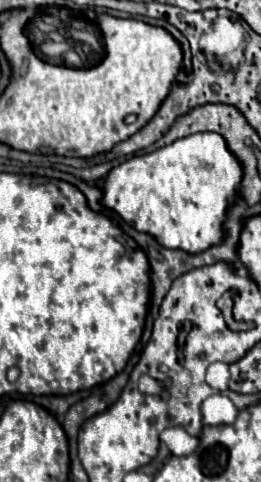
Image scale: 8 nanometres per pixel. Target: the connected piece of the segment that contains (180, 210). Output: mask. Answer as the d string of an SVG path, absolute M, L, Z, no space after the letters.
M200 132L180 138L150 154L132 156L120 166L112 168L104 178L100 204L120 214L136 230L152 234L162 246L198 254L210 248L212 244L222 242L224 214L230 202L234 200L234 196L238 194L240 178L242 178L242 168L238 160L232 156L232 152L226 148L224 138L214 132Z

